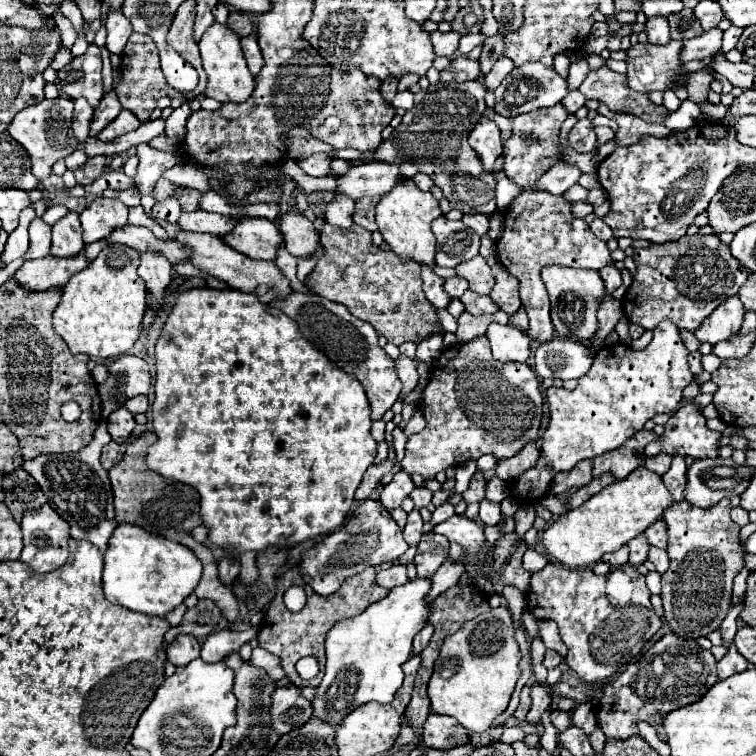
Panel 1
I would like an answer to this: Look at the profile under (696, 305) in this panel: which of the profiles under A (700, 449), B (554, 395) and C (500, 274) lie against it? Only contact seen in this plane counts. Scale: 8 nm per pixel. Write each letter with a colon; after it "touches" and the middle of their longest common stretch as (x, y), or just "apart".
A: apart
B: touches (669, 321)
C: apart

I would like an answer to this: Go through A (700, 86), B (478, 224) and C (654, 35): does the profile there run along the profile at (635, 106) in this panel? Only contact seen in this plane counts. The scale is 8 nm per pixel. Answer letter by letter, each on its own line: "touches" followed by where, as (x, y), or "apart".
A: apart
B: apart
C: apart

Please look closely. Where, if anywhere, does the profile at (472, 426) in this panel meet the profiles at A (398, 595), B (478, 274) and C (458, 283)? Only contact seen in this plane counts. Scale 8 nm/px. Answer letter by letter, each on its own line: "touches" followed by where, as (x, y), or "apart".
A: apart
B: apart
C: apart

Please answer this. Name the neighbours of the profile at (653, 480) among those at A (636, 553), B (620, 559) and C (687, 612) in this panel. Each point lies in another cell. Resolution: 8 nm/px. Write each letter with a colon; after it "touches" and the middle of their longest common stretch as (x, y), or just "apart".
A: touches (634, 537)
B: touches (611, 551)
C: touches (665, 509)

